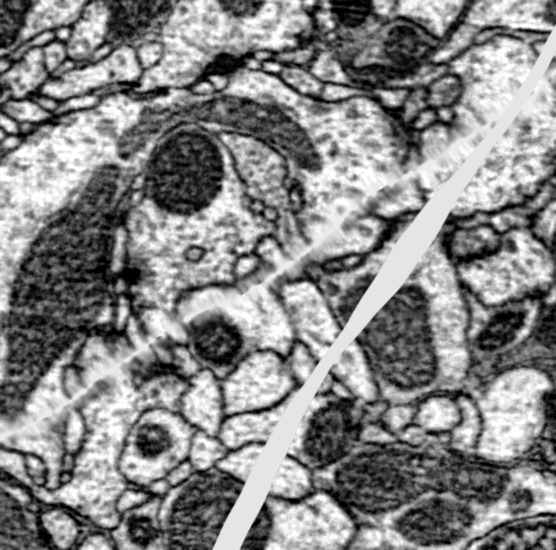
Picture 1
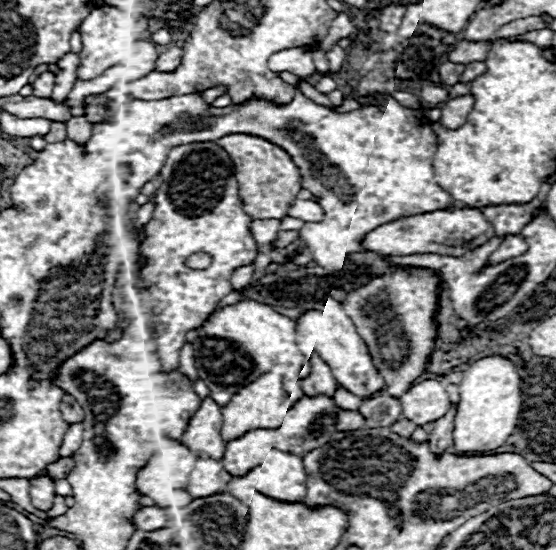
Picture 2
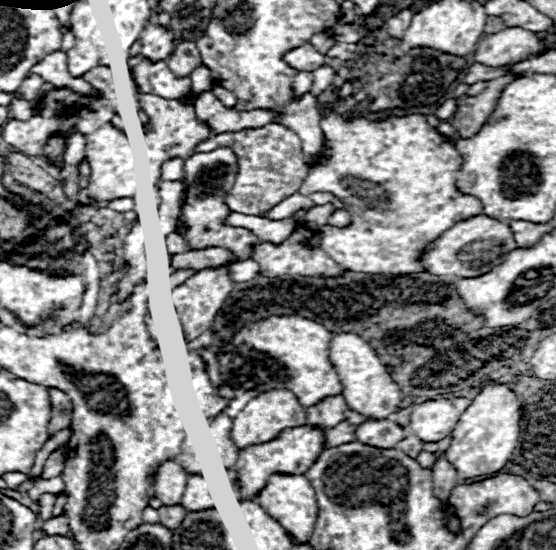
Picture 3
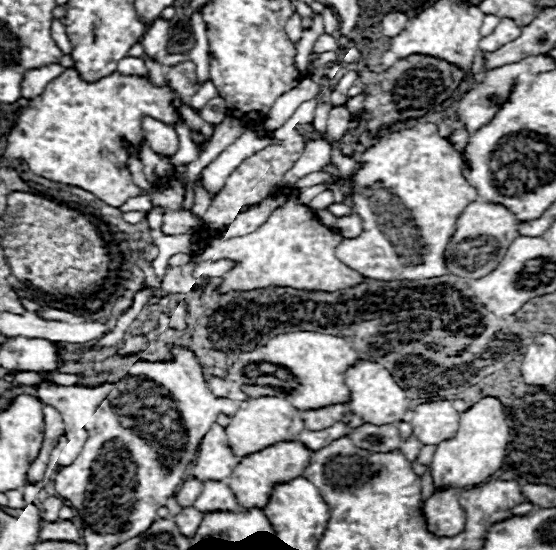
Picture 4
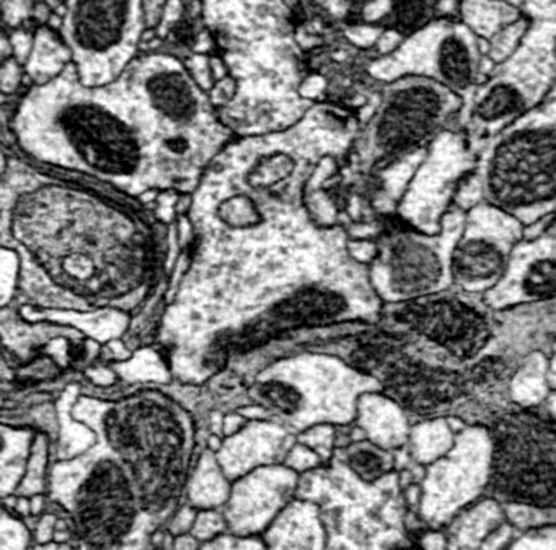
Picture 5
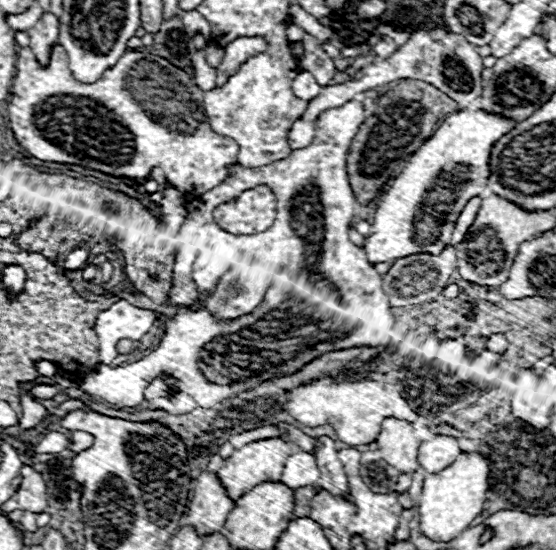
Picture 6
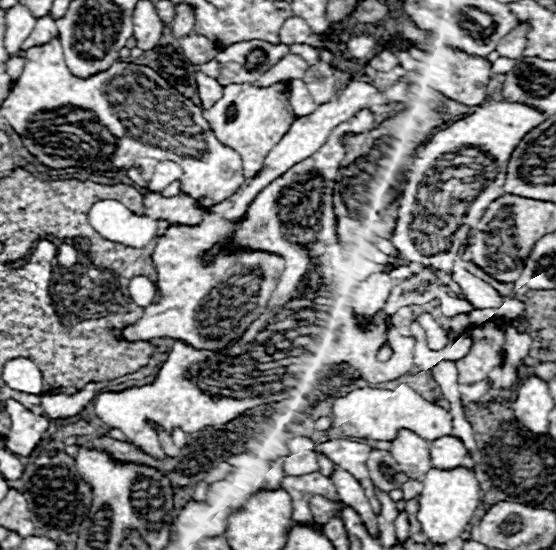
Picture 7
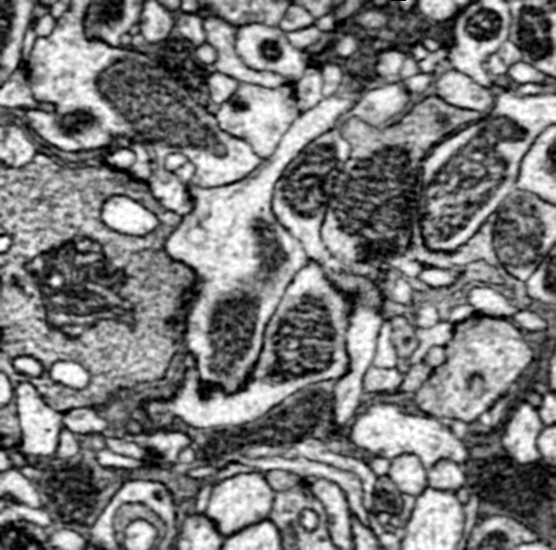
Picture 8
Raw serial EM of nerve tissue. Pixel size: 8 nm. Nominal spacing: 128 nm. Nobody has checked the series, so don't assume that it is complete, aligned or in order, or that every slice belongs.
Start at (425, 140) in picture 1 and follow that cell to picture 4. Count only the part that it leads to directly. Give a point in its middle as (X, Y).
(478, 107)

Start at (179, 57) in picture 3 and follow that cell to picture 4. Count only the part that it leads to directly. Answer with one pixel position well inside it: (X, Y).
(182, 79)

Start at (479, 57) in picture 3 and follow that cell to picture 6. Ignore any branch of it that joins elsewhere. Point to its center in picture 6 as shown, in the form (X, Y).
(524, 17)

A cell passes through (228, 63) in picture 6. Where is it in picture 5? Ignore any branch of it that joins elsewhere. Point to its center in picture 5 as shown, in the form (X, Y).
(223, 92)

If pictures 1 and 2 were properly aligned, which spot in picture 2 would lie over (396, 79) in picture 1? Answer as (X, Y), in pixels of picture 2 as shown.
(412, 67)

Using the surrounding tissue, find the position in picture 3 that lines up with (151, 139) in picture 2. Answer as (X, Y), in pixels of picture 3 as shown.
(160, 134)

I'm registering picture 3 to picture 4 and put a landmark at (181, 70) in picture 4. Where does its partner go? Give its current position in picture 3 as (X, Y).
(189, 60)

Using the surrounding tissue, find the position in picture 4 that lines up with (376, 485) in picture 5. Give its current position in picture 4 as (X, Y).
(382, 476)

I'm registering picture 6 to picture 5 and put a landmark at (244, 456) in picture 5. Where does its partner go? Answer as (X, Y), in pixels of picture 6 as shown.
(249, 458)

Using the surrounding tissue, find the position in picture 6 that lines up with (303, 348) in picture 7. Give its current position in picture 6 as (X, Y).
(315, 339)

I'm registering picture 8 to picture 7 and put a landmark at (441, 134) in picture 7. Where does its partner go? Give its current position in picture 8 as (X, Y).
(444, 135)

